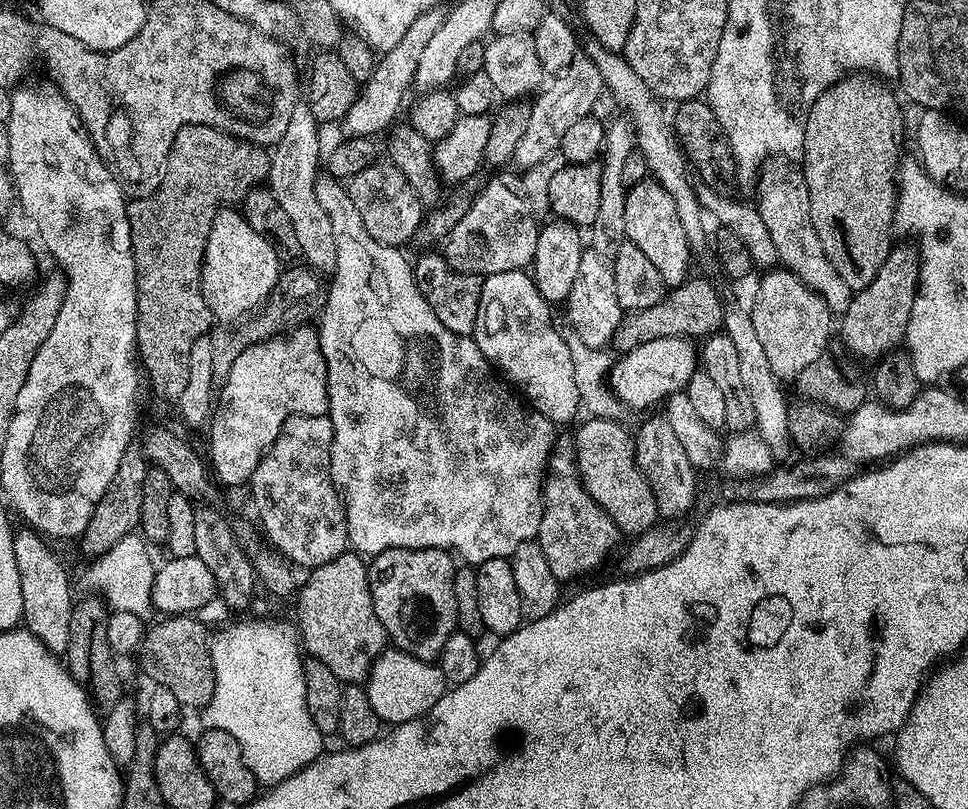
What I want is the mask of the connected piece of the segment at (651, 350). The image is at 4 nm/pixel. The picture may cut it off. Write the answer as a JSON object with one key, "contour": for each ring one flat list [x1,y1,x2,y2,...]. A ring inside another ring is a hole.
{"contour":[[686,336,654,338,654,342,642,342,642,346,623,353,620,360,613,363,610,373,610,384,617,397,625,405,644,408,650,404,659,405,672,392,685,391,690,378,698,371,698,348,692,344,695,343]]}

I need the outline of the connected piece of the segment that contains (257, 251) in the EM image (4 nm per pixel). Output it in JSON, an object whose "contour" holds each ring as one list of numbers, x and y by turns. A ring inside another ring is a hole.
{"contour":[[232,206,221,207,212,219,204,267,200,270,200,289,213,317,220,322,236,322,254,312,278,282,282,271,279,259,276,247,246,222,243,211]]}

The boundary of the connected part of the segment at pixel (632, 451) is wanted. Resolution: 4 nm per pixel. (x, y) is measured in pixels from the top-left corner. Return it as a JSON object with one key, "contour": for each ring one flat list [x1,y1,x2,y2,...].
{"contour":[[588,418,588,421,576,432,574,439,574,451,576,454,576,469,580,472,580,481,584,489,606,510,606,514,620,527,625,537,635,538,644,532,649,532,657,527,658,513,656,510,656,499,646,482,644,473,636,464,636,445,631,431,627,432,617,421,612,418]]}

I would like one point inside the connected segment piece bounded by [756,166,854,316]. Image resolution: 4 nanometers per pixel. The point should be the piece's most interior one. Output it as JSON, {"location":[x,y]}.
{"location":[783,200]}

